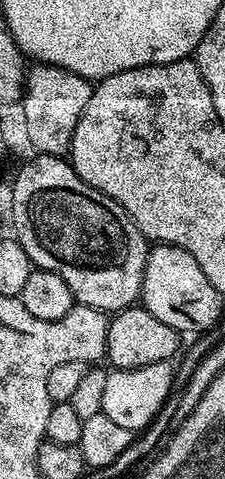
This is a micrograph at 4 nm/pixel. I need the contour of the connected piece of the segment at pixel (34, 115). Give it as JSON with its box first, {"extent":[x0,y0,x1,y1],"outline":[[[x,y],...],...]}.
{"extent":[20,62,91,157],"outline":[[[38,62],[27,71],[20,109],[22,120],[26,123],[26,136],[35,153],[60,157],[69,153],[76,122],[80,122],[80,114],[84,114],[84,106],[88,106],[91,91],[91,81],[55,64]]]}

